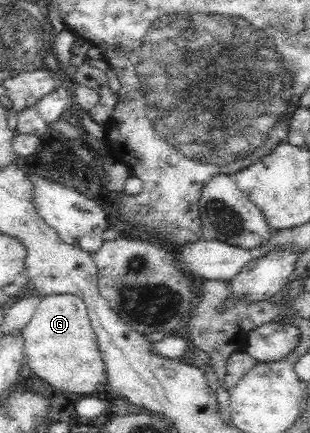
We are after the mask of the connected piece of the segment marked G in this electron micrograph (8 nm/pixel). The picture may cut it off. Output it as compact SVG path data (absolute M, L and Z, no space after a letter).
M69 294L44 296L32 319L20 330L31 371L54 389L81 396L95 394L105 377L103 358L86 309L80 297Z

